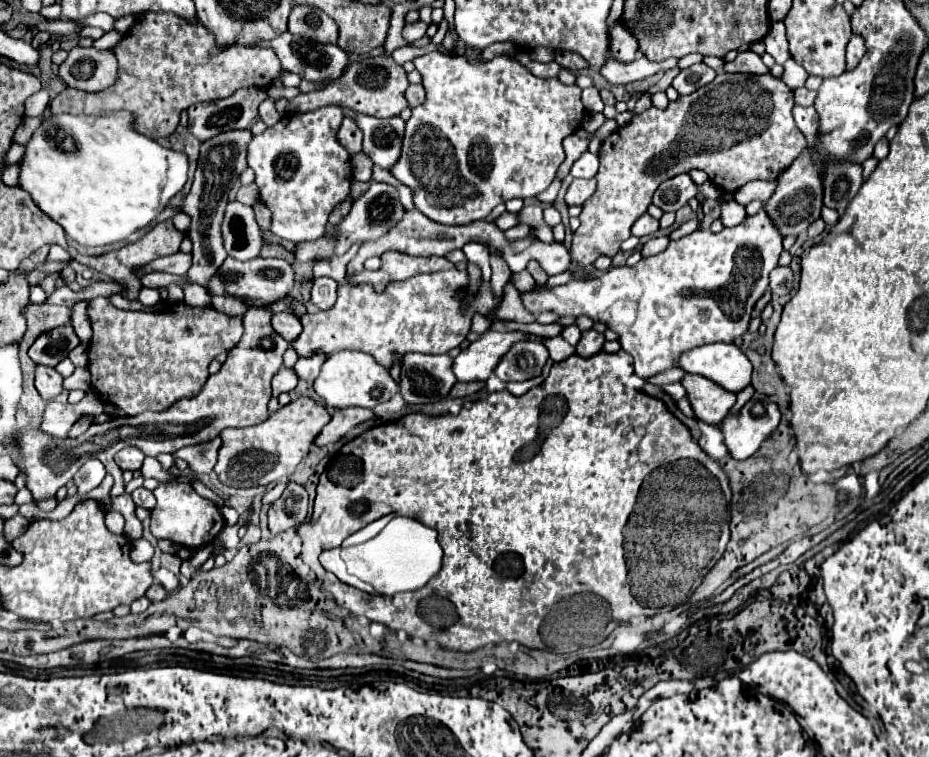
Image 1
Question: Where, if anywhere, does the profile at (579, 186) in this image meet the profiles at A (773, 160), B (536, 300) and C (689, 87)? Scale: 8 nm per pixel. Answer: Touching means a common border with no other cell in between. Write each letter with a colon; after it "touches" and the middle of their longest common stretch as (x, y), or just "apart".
A: touches (593, 191)
B: apart
C: apart

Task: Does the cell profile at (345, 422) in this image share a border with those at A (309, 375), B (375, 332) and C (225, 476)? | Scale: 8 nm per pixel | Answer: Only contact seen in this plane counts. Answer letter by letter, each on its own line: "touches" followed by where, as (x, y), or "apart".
A: apart
B: apart
C: touches (322, 428)

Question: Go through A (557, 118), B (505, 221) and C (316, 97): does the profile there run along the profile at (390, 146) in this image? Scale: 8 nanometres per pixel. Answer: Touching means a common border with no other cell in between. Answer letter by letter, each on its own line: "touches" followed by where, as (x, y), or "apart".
A: touches (401, 147)
B: apart
C: touches (376, 116)

